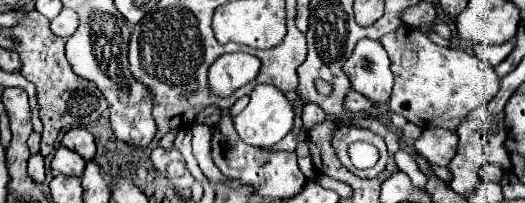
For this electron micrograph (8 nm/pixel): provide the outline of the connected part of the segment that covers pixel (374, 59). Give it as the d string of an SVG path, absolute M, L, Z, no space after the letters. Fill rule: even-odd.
M363 38L343 64L343 72L355 92L365 96L375 108L381 108L389 102L393 88L393 74L389 66L391 62L381 42Z

